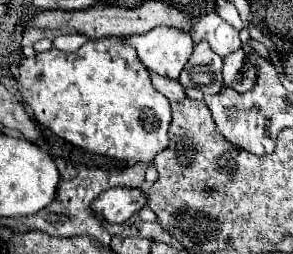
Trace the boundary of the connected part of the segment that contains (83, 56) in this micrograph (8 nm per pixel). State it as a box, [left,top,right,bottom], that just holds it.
[17,38,169,162]

